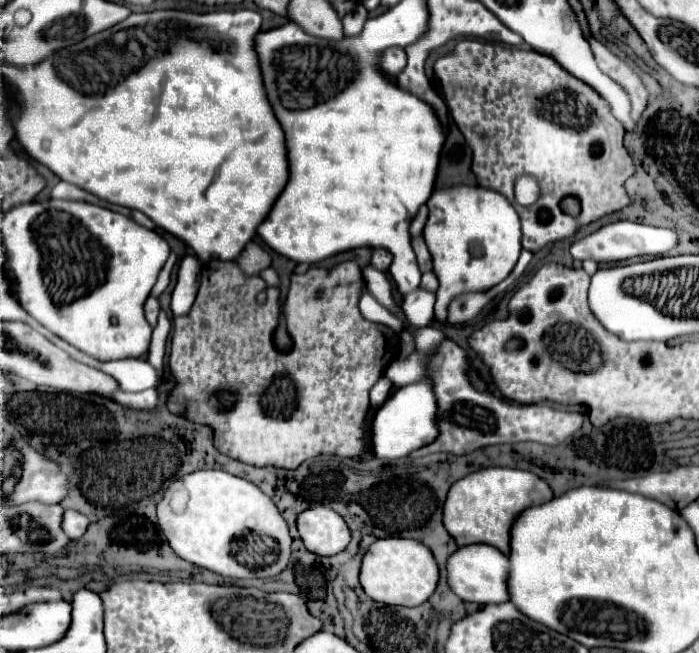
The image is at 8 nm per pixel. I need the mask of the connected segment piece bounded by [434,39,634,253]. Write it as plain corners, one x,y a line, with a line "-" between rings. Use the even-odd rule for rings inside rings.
464,39
456,45
454,53
436,61
434,73
440,79
444,101
458,129
474,151
472,171
478,183
486,189
502,193
520,215
524,249
534,253
548,243
574,235
578,225
592,223
630,203
624,181
630,177
630,173
634,173
634,165
622,145
624,127
612,117
612,113
608,113
608,105
604,105
604,101
600,101
600,97
588,89
588,85
576,81
576,77
566,73
550,57
508,45
-
594,147
600,147
602,151
596,155
592,151
-
520,175
532,175
540,185
540,197
530,207
520,207
514,199
514,181
-
564,197
576,197
580,201
578,219
560,209
560,201
-
540,211
548,211
550,221
540,221

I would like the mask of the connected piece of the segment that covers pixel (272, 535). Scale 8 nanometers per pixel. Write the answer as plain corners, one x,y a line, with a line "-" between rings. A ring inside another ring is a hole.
202,469
172,479
156,507
158,525
174,553
224,577
278,575
290,561
288,525
276,505
254,483
226,471

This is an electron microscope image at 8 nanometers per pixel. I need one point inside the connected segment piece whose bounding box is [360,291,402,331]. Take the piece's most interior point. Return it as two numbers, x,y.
371,309

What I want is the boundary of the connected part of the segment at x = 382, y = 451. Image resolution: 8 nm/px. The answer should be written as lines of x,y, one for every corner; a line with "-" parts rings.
420,381
416,385
396,389
376,411
370,425
372,453
378,459
406,457
410,451
420,449
432,443
434,439
436,439
436,401
432,397
430,381

